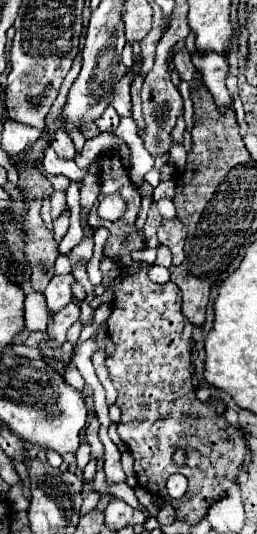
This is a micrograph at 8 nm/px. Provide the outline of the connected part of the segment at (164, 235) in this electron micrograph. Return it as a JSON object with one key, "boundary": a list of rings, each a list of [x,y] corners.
{"boundary":[[[175,218],[175,220],[163,220],[157,228],[159,244],[165,244],[173,252],[173,266],[179,266],[183,262],[183,244],[187,238],[187,228]]]}

